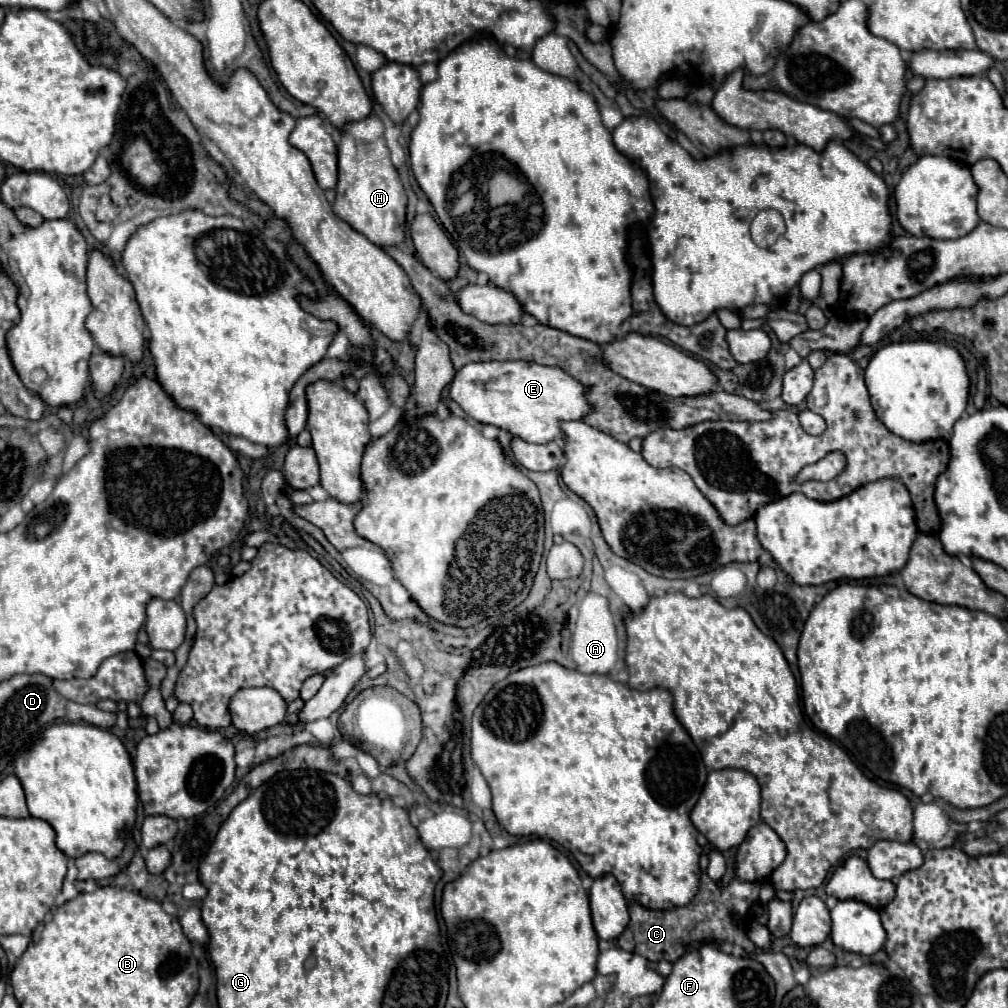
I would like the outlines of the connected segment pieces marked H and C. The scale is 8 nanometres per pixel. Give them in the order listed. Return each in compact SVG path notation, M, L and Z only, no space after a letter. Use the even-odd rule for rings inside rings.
M376 113L364 121L348 123L338 145L338 185L332 211L378 247L398 247L406 233L406 193L398 171L390 163L384 127Z
M702 855L700 859L700 867L702 867L702 877L700 877L700 889L698 895L684 907L676 907L676 909L668 909L668 911L658 911L658 909L646 909L640 903L630 903L628 911L630 911L630 923L626 927L626 931L618 937L618 945L624 951L630 953L638 953L650 961L678 961L682 955L686 955L686 949L692 947L692 943L702 943L706 939L712 941L728 941L728 943L736 943L740 947L744 947L744 951L752 953L756 949L756 945L748 939L746 929L744 927L734 927L730 913L738 913L738 915L746 915L750 911L750 907L754 905L754 889L746 895L746 891L738 891L730 895L730 887L728 889L720 889L708 875L706 875L706 867L708 867L708 857Z

